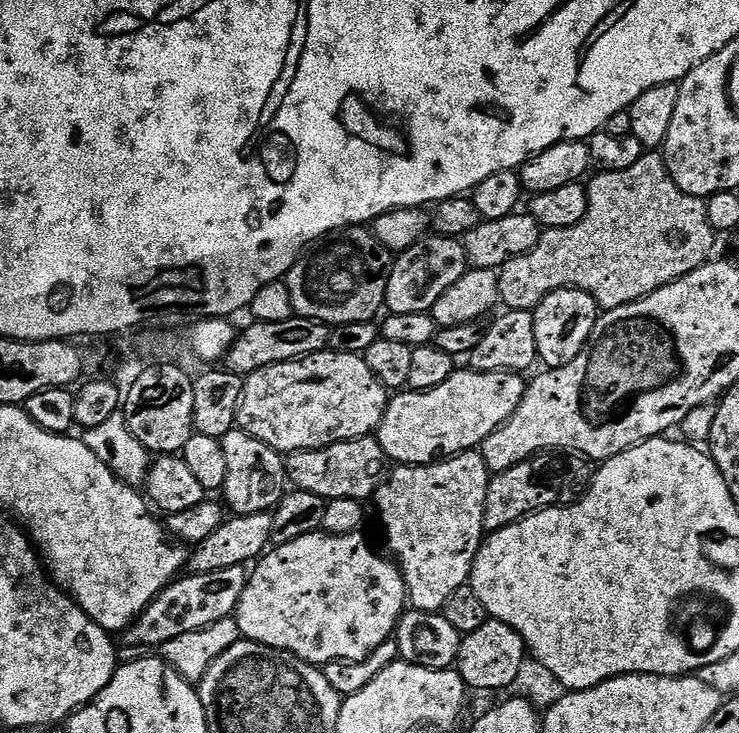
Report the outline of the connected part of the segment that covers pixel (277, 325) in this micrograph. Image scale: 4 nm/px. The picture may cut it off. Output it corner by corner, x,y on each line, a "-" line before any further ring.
295,315
286,322
262,322
261,320
249,323
249,328
237,335
236,341
222,361
223,371
233,372
247,378
266,366
274,366
291,360
301,360
304,356
313,356
328,348
329,325
302,318

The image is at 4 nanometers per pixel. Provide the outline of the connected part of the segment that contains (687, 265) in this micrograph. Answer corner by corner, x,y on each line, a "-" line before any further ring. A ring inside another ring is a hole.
645,154
626,170
601,171
596,175
600,176
594,177
592,184
587,185
588,213
582,222
541,231
540,241
534,250
498,269
500,304
505,309
532,312
551,292
563,288
577,288
590,294
601,309
621,308
654,294
662,286
672,284
708,263
718,236
708,221
707,203
699,196
687,196
672,181
663,155

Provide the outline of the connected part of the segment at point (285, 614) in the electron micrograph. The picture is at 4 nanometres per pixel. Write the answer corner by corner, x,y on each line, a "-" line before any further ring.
321,530
265,551
255,561
248,585
242,590
242,598
234,613
241,637
289,652
299,660
317,666
335,660
361,660
378,650
382,642
393,639
400,618
406,611
408,588
404,585
404,575
399,567
387,555
379,556
363,534
359,530
333,536

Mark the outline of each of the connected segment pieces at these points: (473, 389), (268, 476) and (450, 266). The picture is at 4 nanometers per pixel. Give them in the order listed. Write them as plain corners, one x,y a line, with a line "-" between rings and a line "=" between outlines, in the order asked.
457,370
442,386
434,386
434,390
414,392
401,391
393,395
388,401
388,408
378,429
378,439
382,450
388,455
389,461
400,466
415,466
431,464
445,454
459,454
479,449
500,424
518,410
524,397
526,387
525,377
519,372
474,372
471,370
=
239,428
228,431
221,444
226,455
226,482
222,496
225,496
223,499
227,509
237,516
249,516
275,509
285,495
288,484
283,455
=
435,234
425,236
410,246
410,250
395,257
384,299
387,311
391,314
431,313
434,302
438,302
438,298
442,298
442,294
446,294
469,268
466,250
459,239

